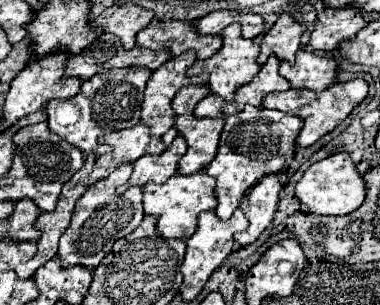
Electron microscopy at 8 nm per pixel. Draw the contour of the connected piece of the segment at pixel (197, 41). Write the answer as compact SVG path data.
M162 20L146 26L136 40L138 46L146 46L152 50L172 50L172 56L178 56L186 50L196 50L198 58L204 60L210 54L216 54L222 48L222 34L202 36L196 30L196 22L178 22L178 20Z

